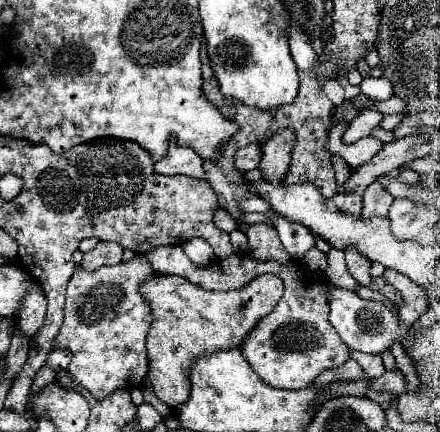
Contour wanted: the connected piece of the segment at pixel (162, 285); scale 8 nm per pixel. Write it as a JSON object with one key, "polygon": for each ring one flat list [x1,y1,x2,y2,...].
{"polygon":[[155,274,139,284,139,292,149,302,153,314,147,334,149,380,157,398,175,408,187,400,187,372,193,358,239,346,247,332,251,332,251,328,275,308,277,300,281,298,283,284,277,276,263,274,239,290,209,292,191,284,187,278]]}

